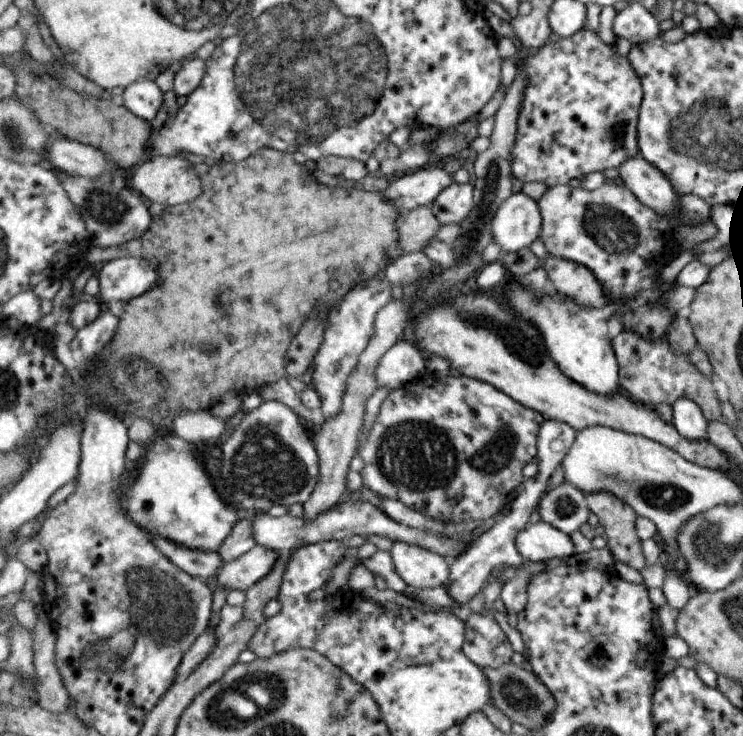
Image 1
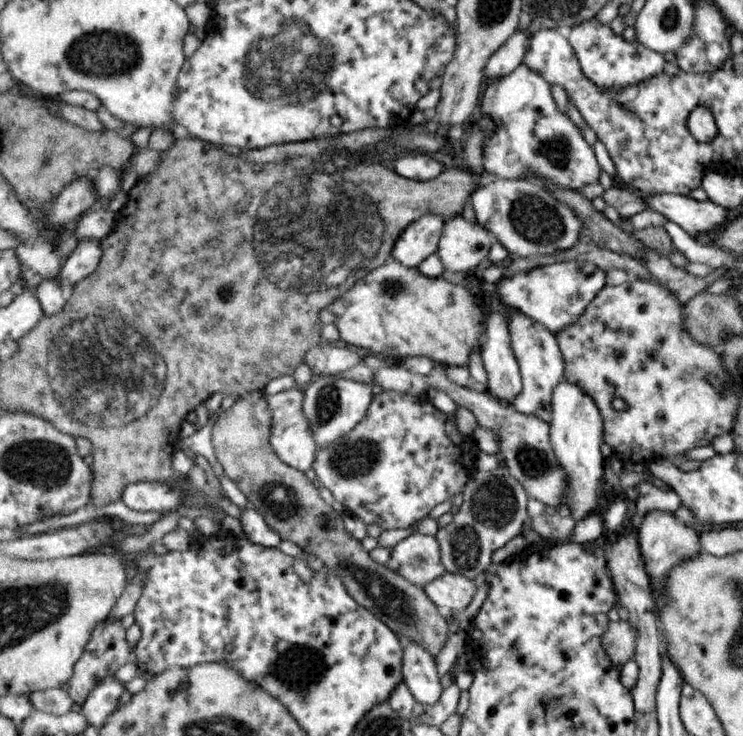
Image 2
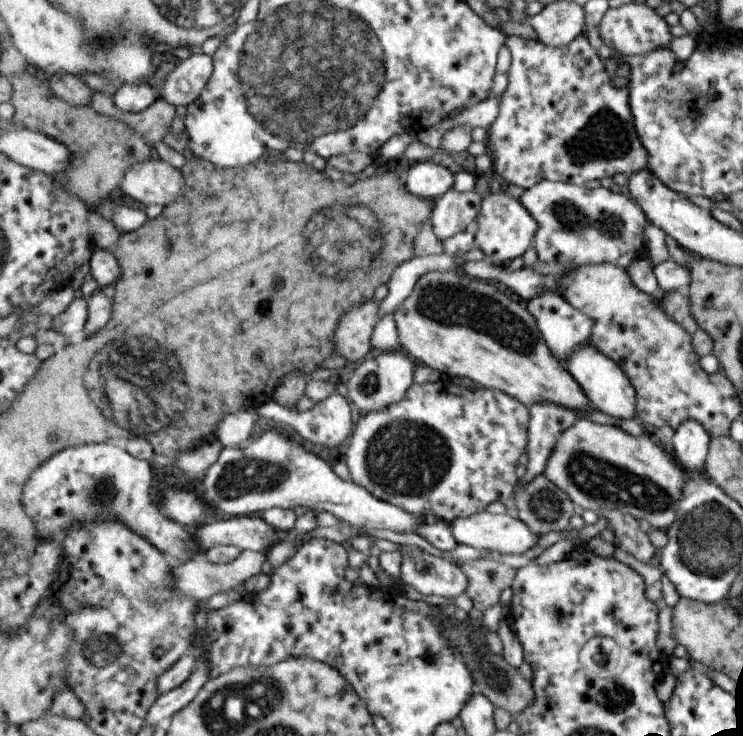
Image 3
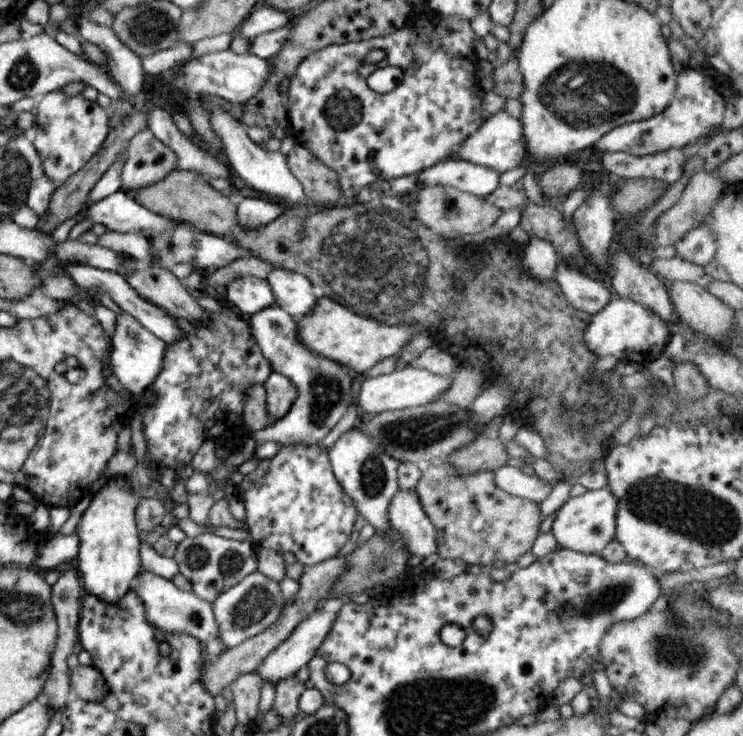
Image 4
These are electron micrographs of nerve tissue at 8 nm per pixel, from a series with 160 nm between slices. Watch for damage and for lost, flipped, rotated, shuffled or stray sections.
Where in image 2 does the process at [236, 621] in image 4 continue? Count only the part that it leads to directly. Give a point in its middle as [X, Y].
[418, 559]

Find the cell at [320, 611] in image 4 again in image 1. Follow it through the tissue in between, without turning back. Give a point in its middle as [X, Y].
[477, 730]

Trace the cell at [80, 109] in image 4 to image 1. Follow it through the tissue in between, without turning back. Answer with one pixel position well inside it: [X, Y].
[635, 23]

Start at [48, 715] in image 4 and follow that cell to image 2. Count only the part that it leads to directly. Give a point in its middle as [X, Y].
[699, 720]

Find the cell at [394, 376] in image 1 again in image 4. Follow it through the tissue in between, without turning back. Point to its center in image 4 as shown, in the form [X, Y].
[363, 471]

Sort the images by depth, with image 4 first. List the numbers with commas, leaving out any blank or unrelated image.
4, 2, 3, 1

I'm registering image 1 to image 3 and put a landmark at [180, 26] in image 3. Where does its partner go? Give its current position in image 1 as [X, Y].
[180, 26]

